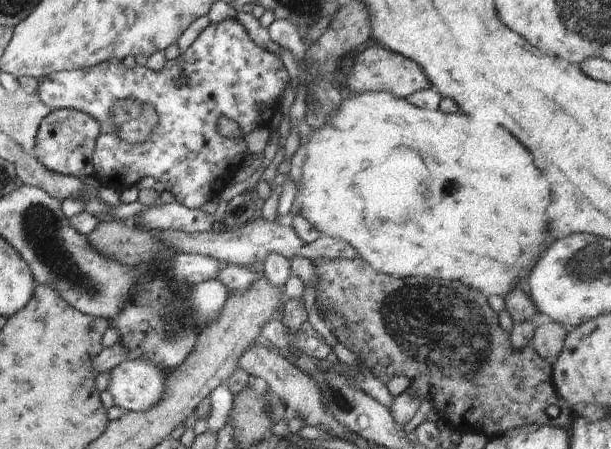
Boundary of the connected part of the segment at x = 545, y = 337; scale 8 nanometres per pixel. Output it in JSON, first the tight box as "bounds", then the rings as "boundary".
{"bounds":[531,320,566,364],"boundary":[[[544,320],[544,323],[534,330],[531,347],[540,357],[553,364],[563,349],[565,337],[566,330],[563,325]]]}

